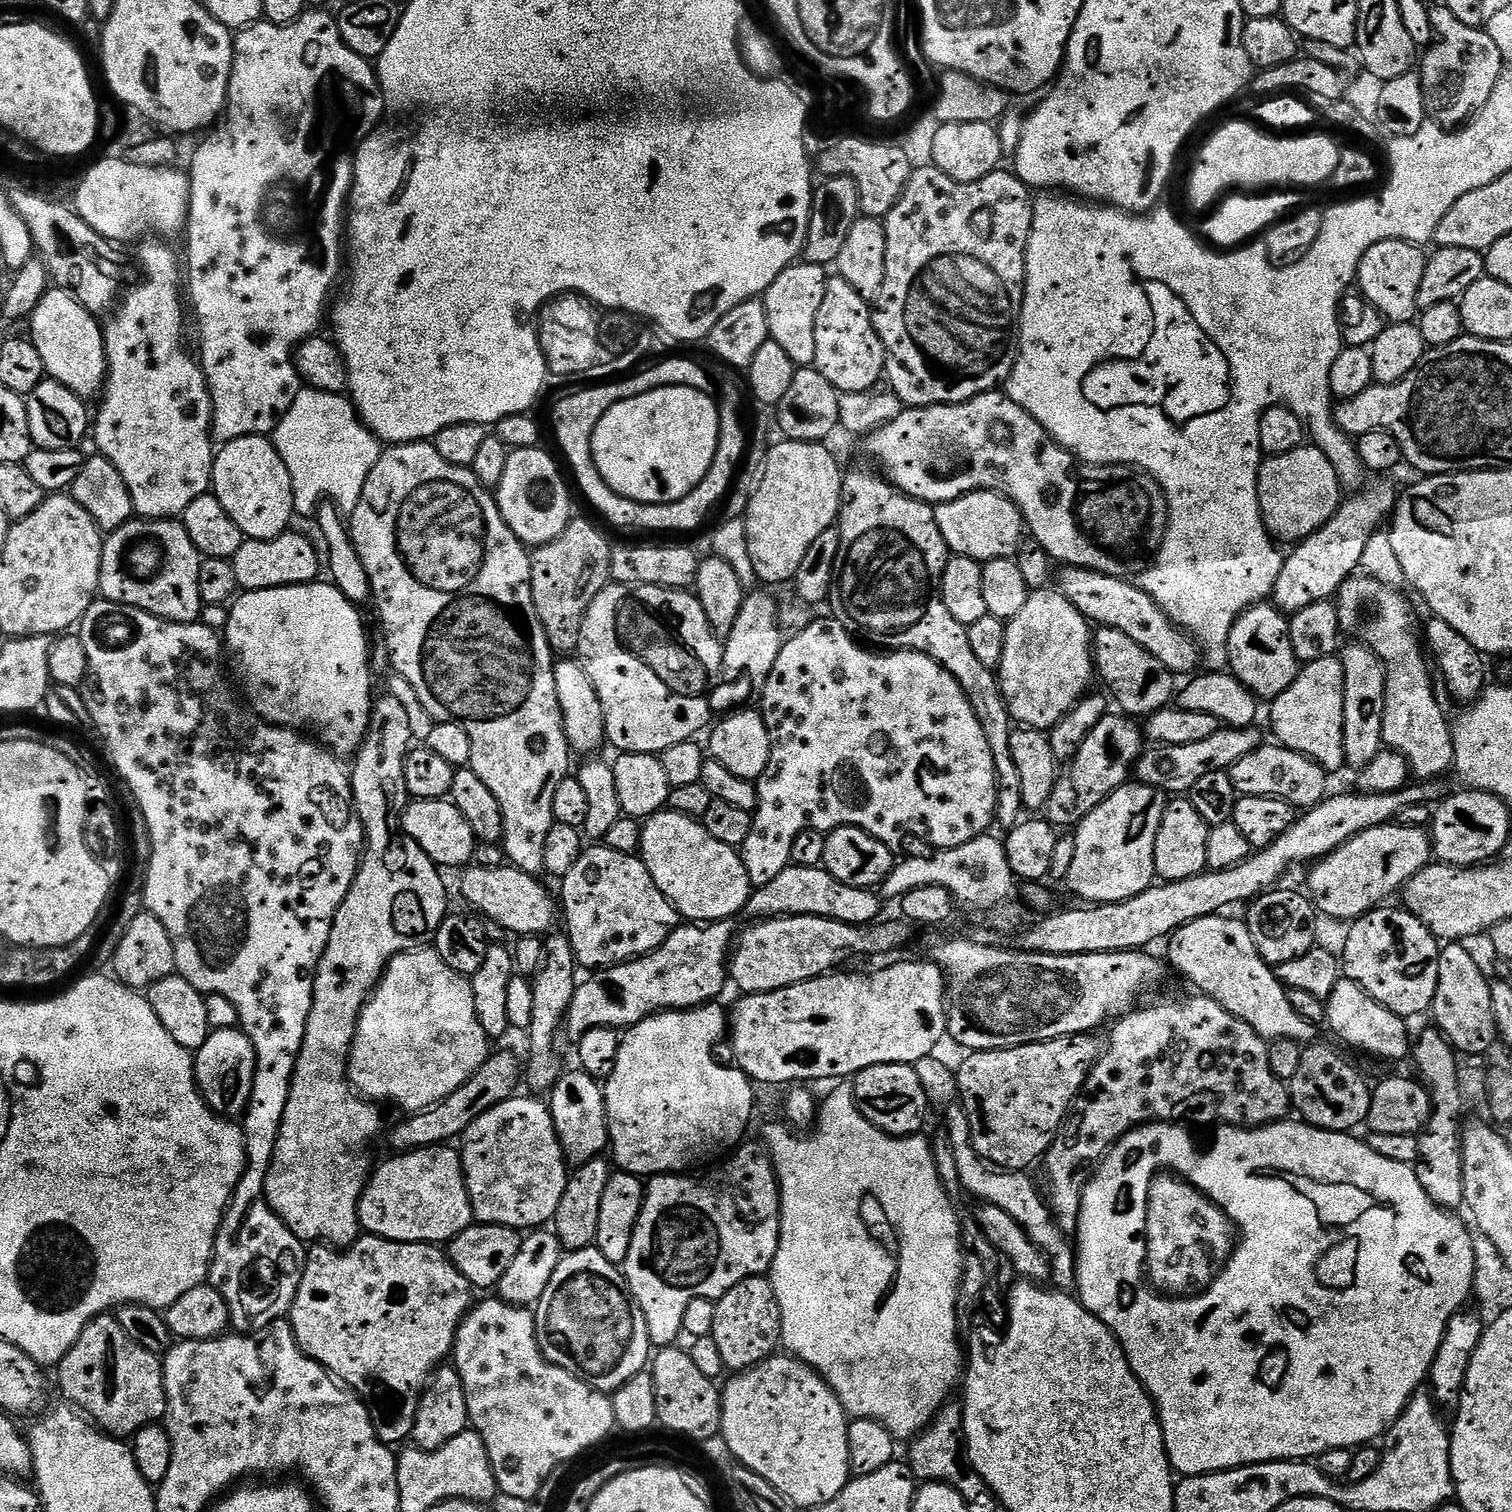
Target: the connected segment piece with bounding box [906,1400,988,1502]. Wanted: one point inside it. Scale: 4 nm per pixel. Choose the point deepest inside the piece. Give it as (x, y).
(937, 1455)

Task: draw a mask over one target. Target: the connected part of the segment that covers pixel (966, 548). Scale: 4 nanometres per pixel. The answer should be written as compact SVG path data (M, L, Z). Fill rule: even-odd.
M967 492L957 500L935 505L935 509L938 530L948 544L949 553L981 562L1006 560L1015 557L1020 545L1025 543L1024 515L1009 496L1000 492Z

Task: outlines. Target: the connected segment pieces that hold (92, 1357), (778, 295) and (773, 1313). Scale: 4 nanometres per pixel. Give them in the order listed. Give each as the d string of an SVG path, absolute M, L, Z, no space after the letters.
M105 1314L84 1327L82 1334L74 1342L72 1349L60 1359L60 1392L69 1405L75 1406L101 1432L117 1438L131 1438L138 1430L148 1424L163 1421L168 1413L166 1406L166 1386L164 1385L164 1366L161 1357L142 1350L130 1338L126 1338L126 1330L118 1326L115 1315Z
M797 262L792 264L768 287L762 299L766 310L769 337L786 350L786 354L798 366L812 366L816 363L814 350L814 322L818 322L818 309L826 295L829 269L823 264Z
M764 1276L746 1278L715 1301L715 1306L712 1337L729 1373L745 1372L777 1351L781 1343L780 1307L774 1298L771 1279Z

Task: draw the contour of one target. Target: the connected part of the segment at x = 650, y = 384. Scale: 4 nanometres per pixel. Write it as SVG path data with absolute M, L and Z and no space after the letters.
M652 362L645 366L641 372L636 372L633 376L624 376L621 380L612 380L609 384L596 384L593 388L584 388L581 392L572 392L569 396L564 396L556 405L552 408L552 432L556 435L556 444L560 447L559 455L562 457L564 455L563 463L566 465L568 463L567 471L570 473L572 471L571 479L574 481L576 479L576 484L580 487L580 492L584 496L590 498L591 503L596 503L602 498L601 490L604 490L604 479L602 474L598 474L598 466L594 462L594 454L592 453L591 445L592 439L594 438L594 430L598 426L598 422L602 422L602 418L606 414L606 410L610 410L610 406L618 406L618 402L622 402L626 398L634 398L638 394L646 394L650 390L658 390L659 388L664 388L664 376L666 372L664 370L656 370L656 363Z

